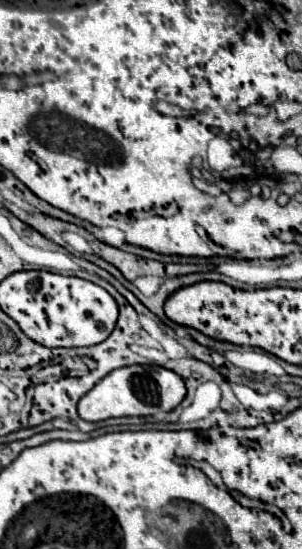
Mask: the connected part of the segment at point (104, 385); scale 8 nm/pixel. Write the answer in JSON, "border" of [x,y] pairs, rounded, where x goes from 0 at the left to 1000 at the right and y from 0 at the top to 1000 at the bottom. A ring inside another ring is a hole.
{"border":[[[427,665],[348,683],[281,723],[268,723],[255,749],[281,767],[348,767],[368,760],[507,760],[520,752],[573,749],[619,719],[613,698],[586,679],[526,665]]]}

